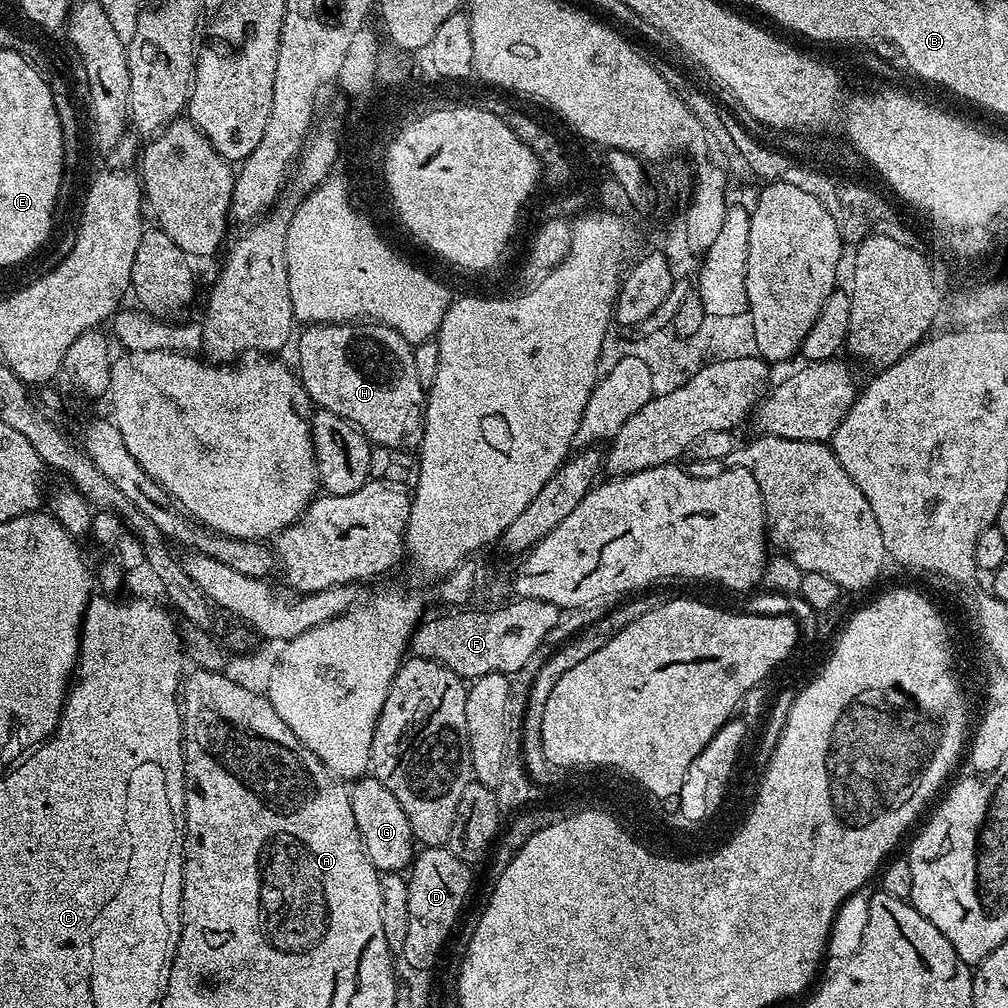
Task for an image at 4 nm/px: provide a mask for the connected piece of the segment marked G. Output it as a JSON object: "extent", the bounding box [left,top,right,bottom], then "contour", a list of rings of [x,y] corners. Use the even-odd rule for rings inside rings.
{"extent":[348,774,414,873],"contour":[[[365,774],[348,788],[350,810],[354,810],[354,822],[358,826],[358,834],[362,838],[362,846],[377,872],[403,873],[414,859],[414,841],[410,830],[410,818],[402,806],[398,806],[398,798],[382,786],[375,776]]]}

